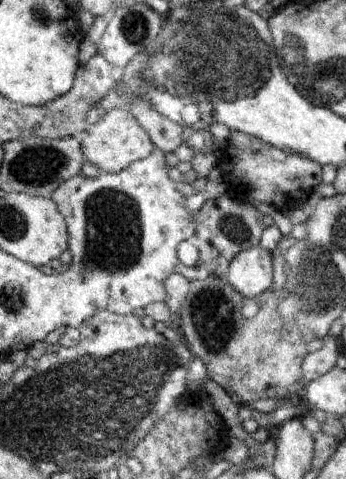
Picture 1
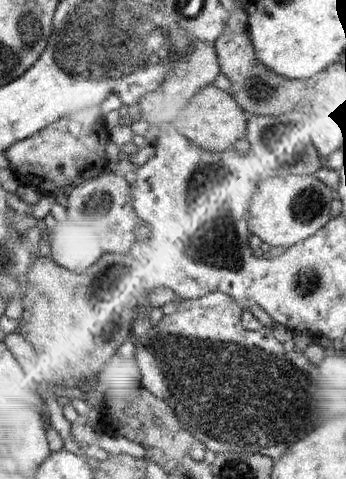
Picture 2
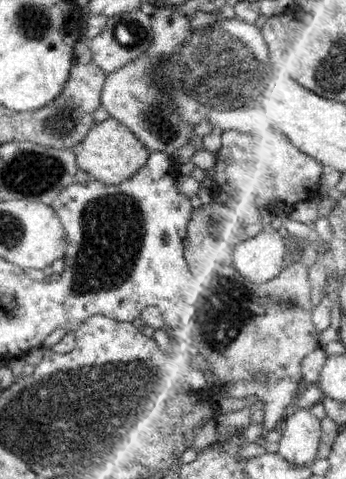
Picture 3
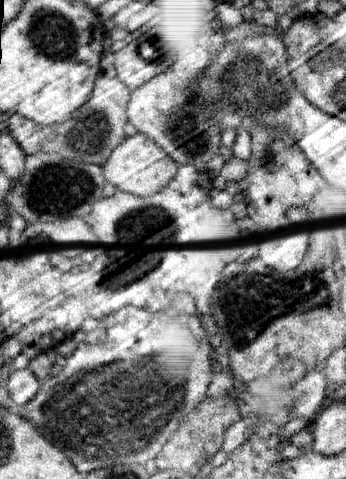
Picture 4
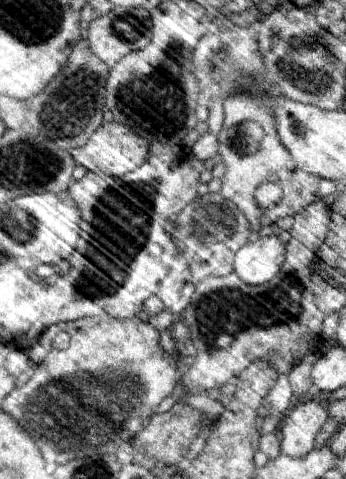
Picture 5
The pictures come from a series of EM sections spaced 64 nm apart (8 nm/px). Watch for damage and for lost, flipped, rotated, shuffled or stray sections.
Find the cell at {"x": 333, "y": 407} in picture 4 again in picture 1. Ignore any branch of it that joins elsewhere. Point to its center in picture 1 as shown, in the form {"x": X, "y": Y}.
{"x": 295, "y": 453}

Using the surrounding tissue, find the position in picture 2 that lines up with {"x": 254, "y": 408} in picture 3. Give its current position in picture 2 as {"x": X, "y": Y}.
{"x": 71, "y": 402}

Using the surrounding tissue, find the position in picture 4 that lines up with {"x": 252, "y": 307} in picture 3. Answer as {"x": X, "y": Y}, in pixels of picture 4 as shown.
{"x": 276, "y": 302}

